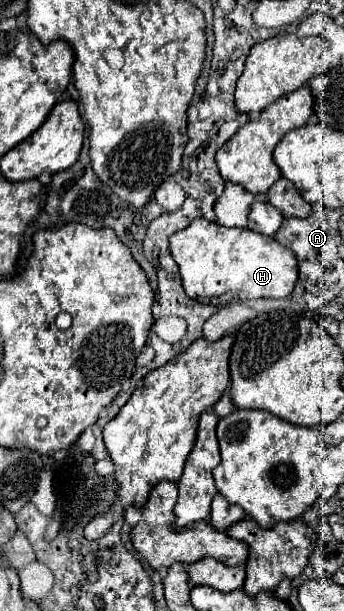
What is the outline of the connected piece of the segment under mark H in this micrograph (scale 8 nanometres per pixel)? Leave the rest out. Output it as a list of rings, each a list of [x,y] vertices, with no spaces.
[[[256,201],[248,217],[248,229],[228,229],[206,219],[194,219],[186,229],[174,233],[170,237],[170,253],[178,263],[186,295],[214,305],[218,305],[218,297],[224,293],[232,293],[238,299],[288,297],[298,279],[298,263],[294,253],[272,237],[282,223],[284,215],[276,207]]]

